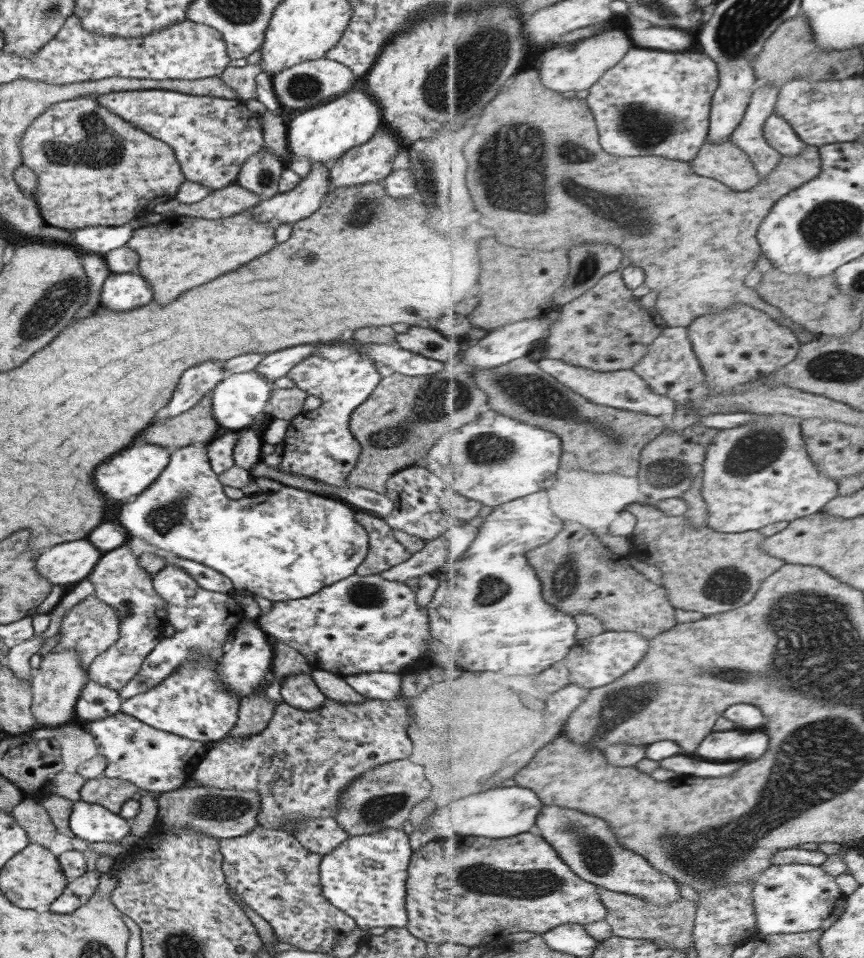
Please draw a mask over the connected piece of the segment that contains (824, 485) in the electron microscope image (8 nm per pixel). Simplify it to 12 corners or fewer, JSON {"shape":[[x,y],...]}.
{"shape":[[802,420],[720,429],[707,525],[746,533],[821,512],[839,482]]}

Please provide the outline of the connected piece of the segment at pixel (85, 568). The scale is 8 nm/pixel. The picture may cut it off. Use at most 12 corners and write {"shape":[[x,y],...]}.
{"shape":[[87,538],[47,548],[36,573],[79,583],[101,553]]}

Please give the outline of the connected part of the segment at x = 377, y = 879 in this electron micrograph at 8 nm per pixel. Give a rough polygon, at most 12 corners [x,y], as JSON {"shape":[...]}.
{"shape":[[408,834],[348,836],[321,894],[365,933],[405,927]]}

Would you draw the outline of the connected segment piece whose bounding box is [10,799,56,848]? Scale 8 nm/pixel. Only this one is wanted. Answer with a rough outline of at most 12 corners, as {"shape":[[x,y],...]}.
{"shape":[[21,799],[10,815],[29,843],[45,848],[56,830],[39,802]]}

